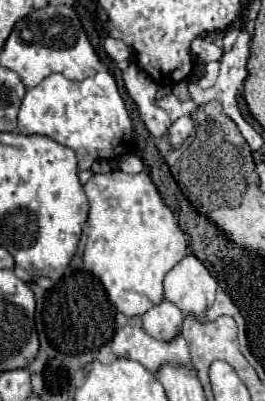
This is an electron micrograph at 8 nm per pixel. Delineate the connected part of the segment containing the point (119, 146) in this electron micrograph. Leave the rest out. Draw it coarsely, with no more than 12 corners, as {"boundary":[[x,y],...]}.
{"boundary":[[109,72],[23,98],[19,132],[73,148],[79,170],[133,142]]}

